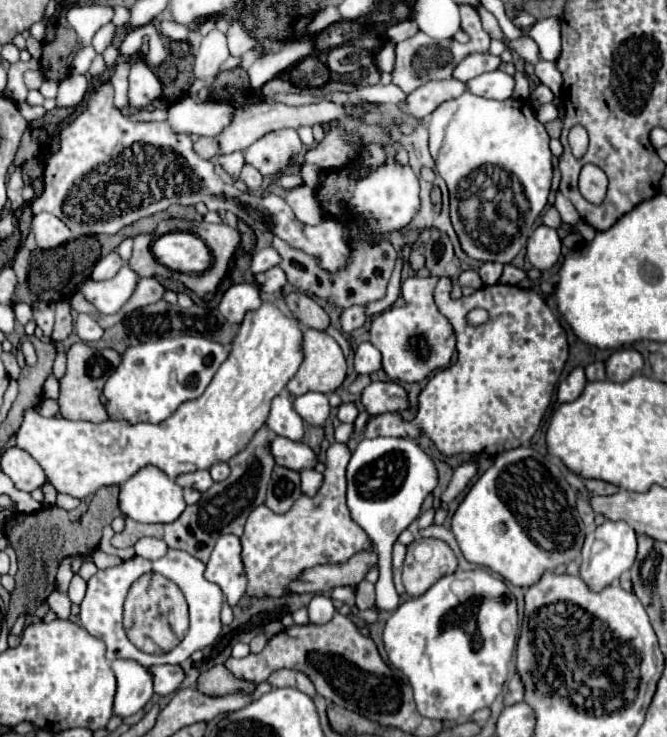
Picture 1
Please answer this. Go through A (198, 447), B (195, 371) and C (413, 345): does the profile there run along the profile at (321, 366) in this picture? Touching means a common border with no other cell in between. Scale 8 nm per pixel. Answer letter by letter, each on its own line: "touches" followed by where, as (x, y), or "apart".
A: touches (302, 359)
B: apart
C: apart

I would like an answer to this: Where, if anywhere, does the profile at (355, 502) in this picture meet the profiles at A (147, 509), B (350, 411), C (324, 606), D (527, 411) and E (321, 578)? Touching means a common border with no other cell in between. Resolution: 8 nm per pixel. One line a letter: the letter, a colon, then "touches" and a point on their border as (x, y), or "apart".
A: apart
B: apart
C: apart
D: touches (390, 435)
E: touches (377, 558)

